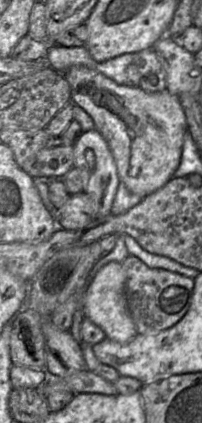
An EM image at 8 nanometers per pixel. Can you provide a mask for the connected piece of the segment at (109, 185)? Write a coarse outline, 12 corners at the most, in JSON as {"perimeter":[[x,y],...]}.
{"perimeter":[[97,129],[74,145],[74,167],[98,217],[111,215],[120,180]]}

